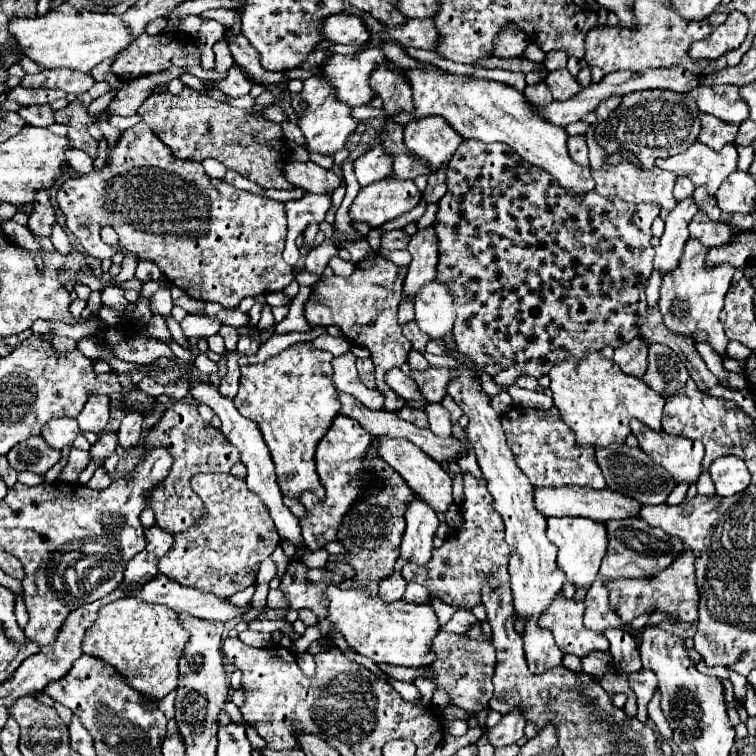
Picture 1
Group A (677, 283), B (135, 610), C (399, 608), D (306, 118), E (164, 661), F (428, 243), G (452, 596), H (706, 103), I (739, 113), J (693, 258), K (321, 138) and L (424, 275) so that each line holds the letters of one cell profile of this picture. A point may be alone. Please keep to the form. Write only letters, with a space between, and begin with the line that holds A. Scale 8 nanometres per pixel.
A J
B E
C
D K
F L
G
H I

